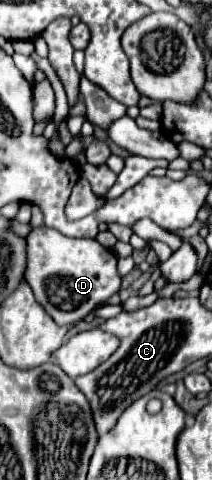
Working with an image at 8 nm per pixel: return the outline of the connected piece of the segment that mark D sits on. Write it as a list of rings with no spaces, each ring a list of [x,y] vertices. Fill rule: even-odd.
[[[47,225],[35,227],[27,237],[25,281],[33,289],[37,303],[53,317],[57,325],[67,325],[85,317],[99,303],[121,289],[117,257],[95,239],[73,239]]]

